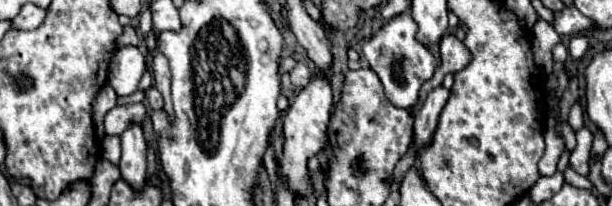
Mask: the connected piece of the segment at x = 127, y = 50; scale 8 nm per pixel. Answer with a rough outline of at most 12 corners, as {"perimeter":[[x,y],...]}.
{"perimeter":[[122,47],[108,67],[108,85],[130,95],[146,71],[138,47]]}

